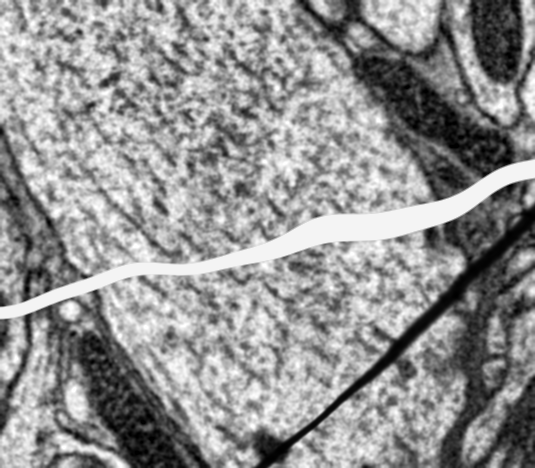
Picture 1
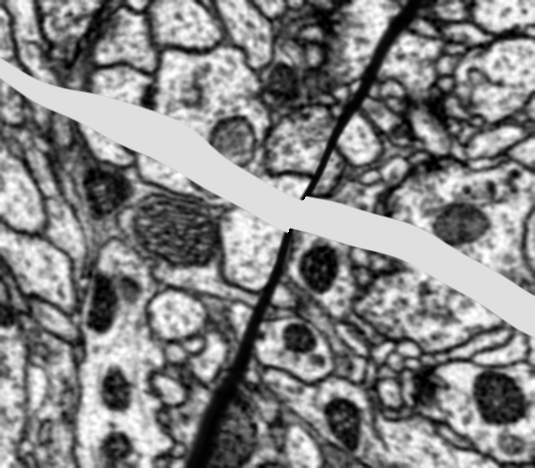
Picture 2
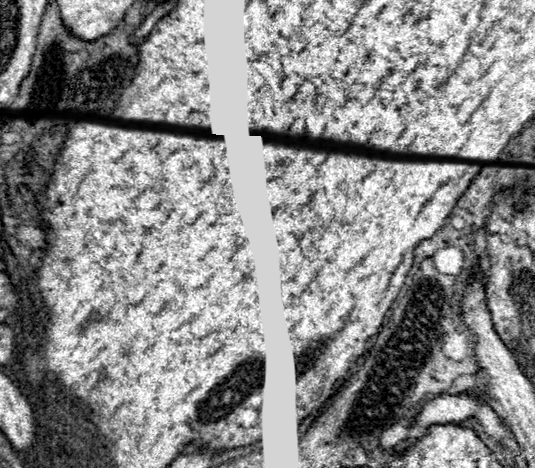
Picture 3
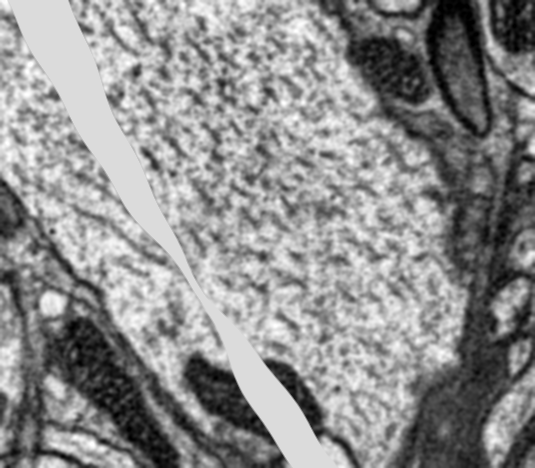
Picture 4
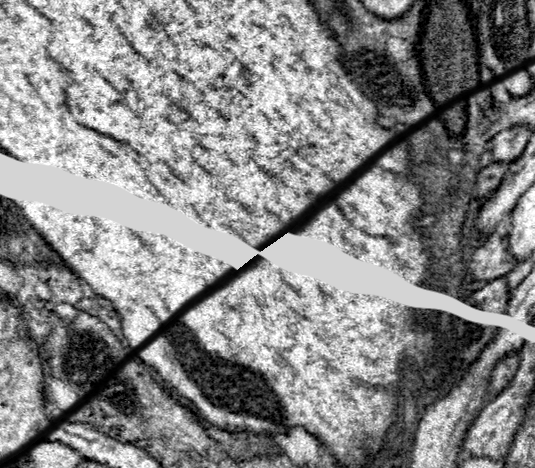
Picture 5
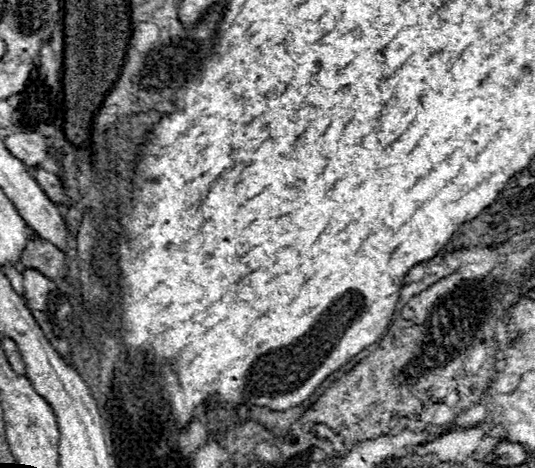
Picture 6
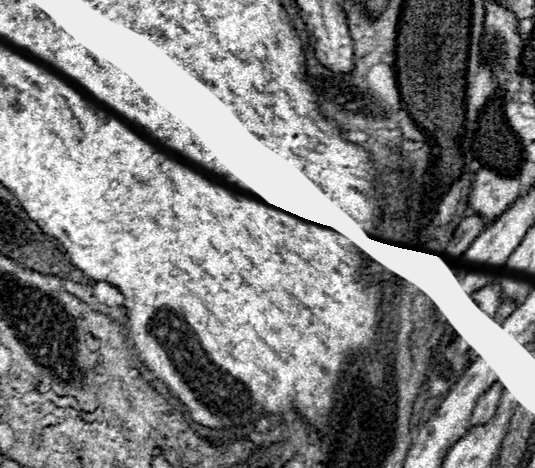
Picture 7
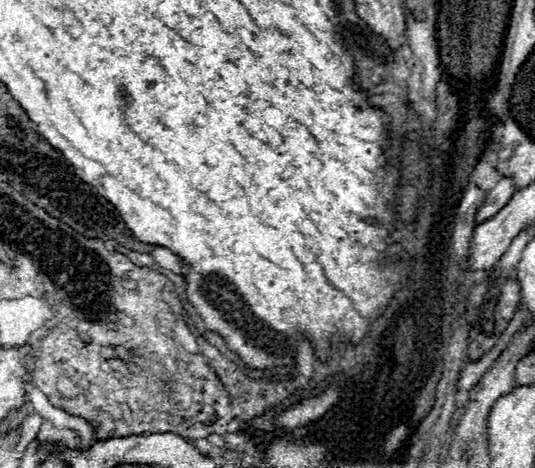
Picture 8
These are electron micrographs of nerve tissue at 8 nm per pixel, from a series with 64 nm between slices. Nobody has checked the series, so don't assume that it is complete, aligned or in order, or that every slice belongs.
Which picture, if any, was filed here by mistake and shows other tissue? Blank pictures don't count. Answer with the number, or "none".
2

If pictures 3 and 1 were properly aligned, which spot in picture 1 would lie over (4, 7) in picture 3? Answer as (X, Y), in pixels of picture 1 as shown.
(488, 12)

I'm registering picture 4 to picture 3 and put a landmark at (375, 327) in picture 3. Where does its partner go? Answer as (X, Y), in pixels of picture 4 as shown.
(146, 366)

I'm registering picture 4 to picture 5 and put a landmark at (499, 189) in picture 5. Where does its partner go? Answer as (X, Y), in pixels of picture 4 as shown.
(520, 191)

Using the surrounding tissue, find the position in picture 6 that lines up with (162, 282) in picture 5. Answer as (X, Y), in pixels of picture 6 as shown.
(369, 248)

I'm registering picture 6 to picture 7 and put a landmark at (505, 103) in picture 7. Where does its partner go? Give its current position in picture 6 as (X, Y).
(25, 61)

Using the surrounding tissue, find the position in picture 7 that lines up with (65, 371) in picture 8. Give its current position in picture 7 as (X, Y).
(17, 419)

